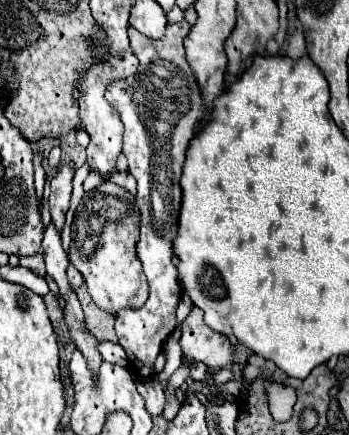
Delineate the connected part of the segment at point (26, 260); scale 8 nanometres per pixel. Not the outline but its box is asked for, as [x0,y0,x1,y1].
[20,256,46,278]

